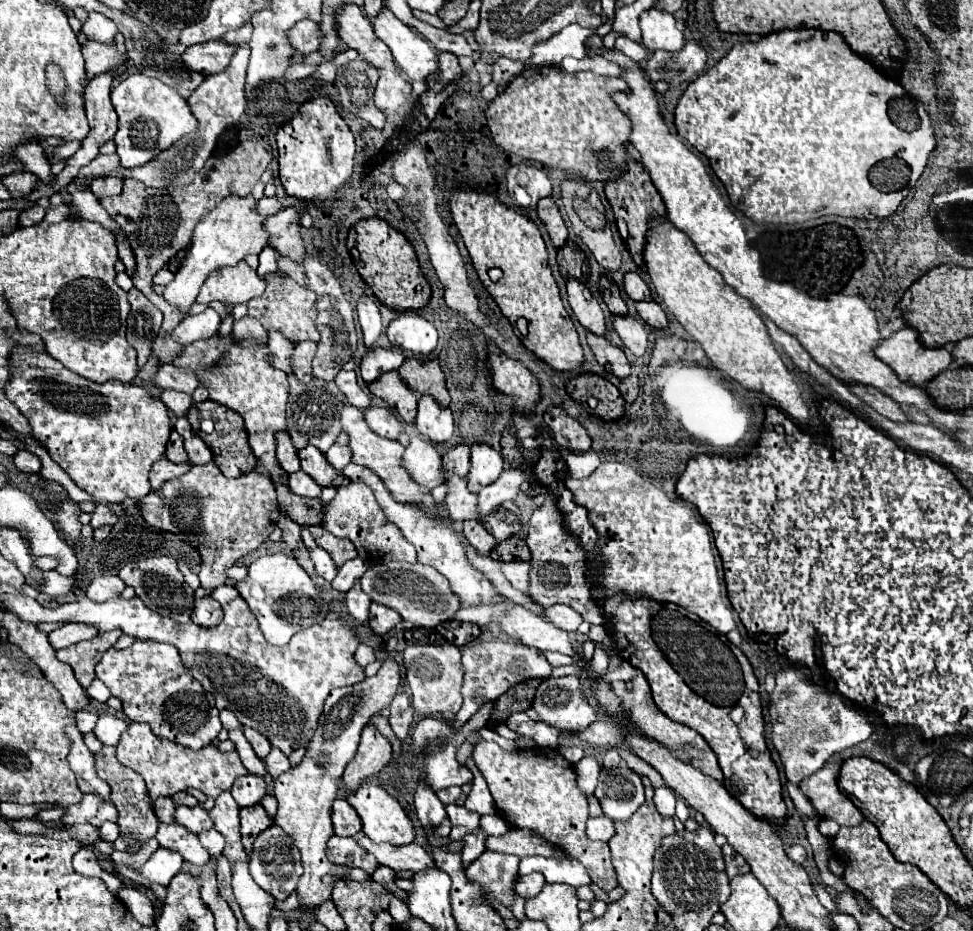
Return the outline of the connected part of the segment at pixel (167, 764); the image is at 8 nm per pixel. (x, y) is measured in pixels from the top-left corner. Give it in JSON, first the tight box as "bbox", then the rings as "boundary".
{"bbox":[115,722,247,804],"boundary":[[[131,722],[127,726],[127,730],[121,734],[119,744],[115,746],[115,756],[117,756],[117,760],[121,760],[123,766],[127,766],[143,776],[151,804],[159,796],[173,796],[173,794],[189,790],[189,788],[197,788],[203,794],[217,798],[221,792],[231,790],[233,782],[239,776],[247,774],[237,752],[221,752],[215,744],[209,744],[203,750],[193,752],[191,748],[173,744],[171,740],[163,740],[163,738],[155,736],[149,730],[149,726],[143,722]]]}

